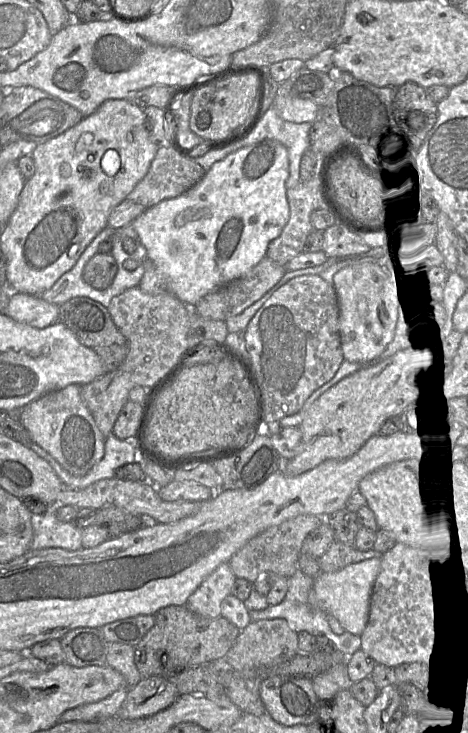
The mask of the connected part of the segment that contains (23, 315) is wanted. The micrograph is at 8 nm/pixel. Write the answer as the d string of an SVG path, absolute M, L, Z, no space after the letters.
M11 291L5 314L17 322L36 328L45 328L58 321L59 306L41 296Z

